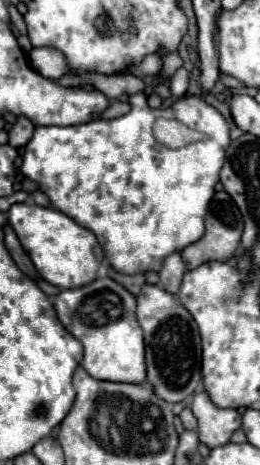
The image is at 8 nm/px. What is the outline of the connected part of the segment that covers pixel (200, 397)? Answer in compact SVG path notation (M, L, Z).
M197 392L193 396L191 410L199 420L199 440L209 448L227 444L231 434L241 426L241 414L235 408L215 406L207 392Z

